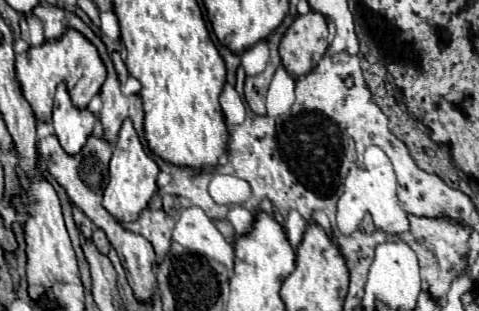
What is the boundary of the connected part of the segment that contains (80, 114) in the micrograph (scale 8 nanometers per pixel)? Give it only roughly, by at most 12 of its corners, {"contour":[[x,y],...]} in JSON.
{"contour":[[65,84],[55,92],[59,144],[77,156],[93,134],[95,116],[71,104]]}

